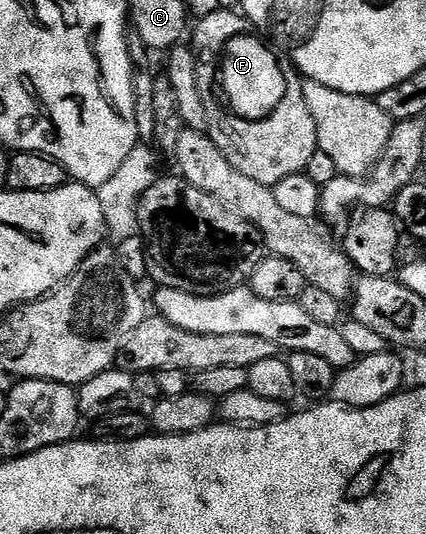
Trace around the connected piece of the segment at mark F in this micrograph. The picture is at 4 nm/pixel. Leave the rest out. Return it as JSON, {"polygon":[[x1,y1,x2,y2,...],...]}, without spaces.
{"polygon":[[261,33,257,34,252,40,234,40,230,44,230,48,192,48,194,58,204,58,204,62,208,62,208,66,212,68,212,80,210,80,210,90,208,94,212,96,210,102,204,104,216,104,224,114,228,114,230,118,238,116,238,120,242,118,246,124,254,122,258,116,272,112,272,108,280,108,282,104,286,104,290,86,294,80,304,80,298,66,288,60,288,56,280,56,273,46,269,45]]}

